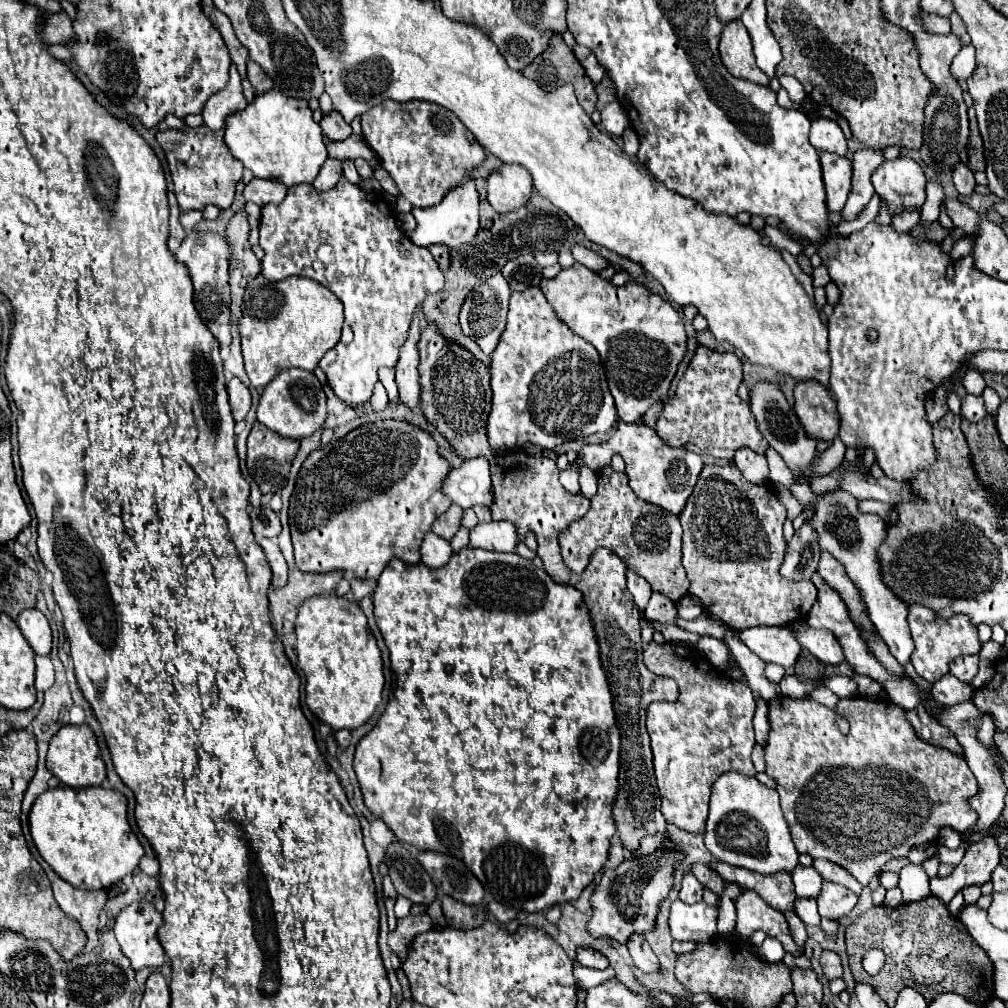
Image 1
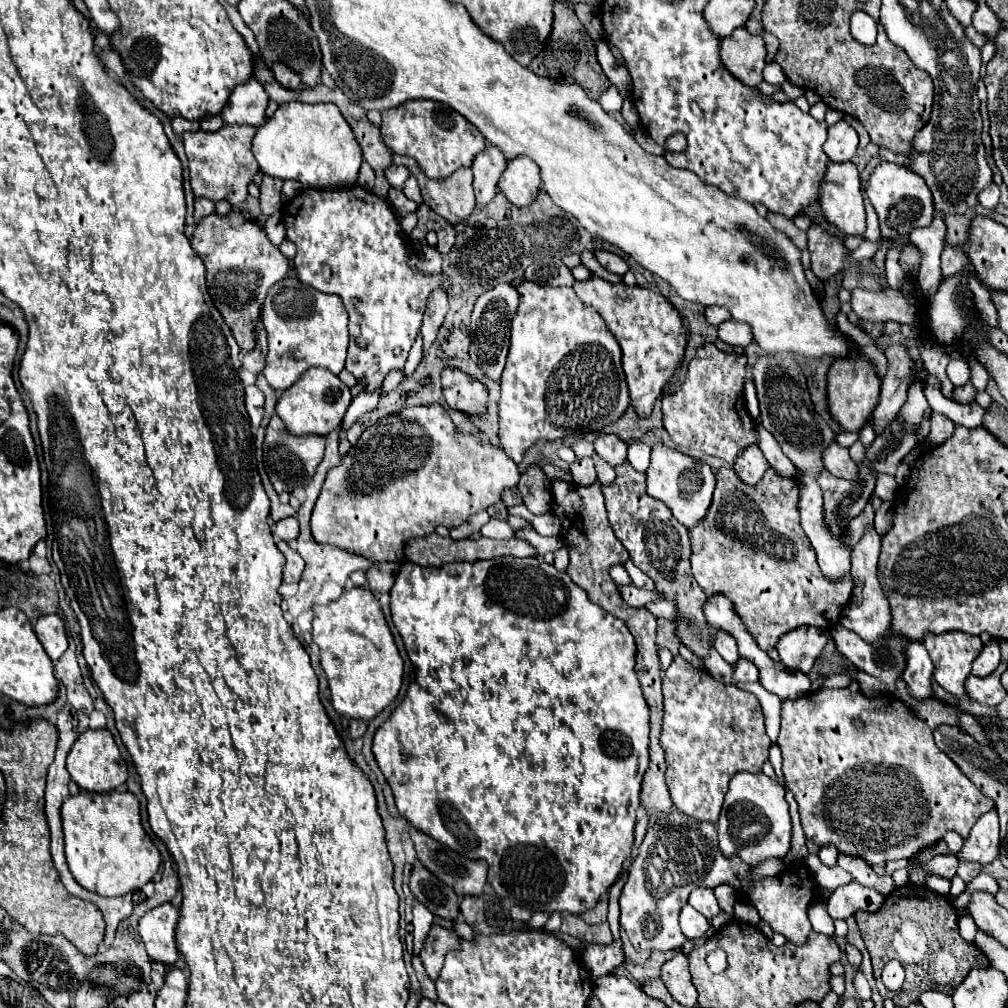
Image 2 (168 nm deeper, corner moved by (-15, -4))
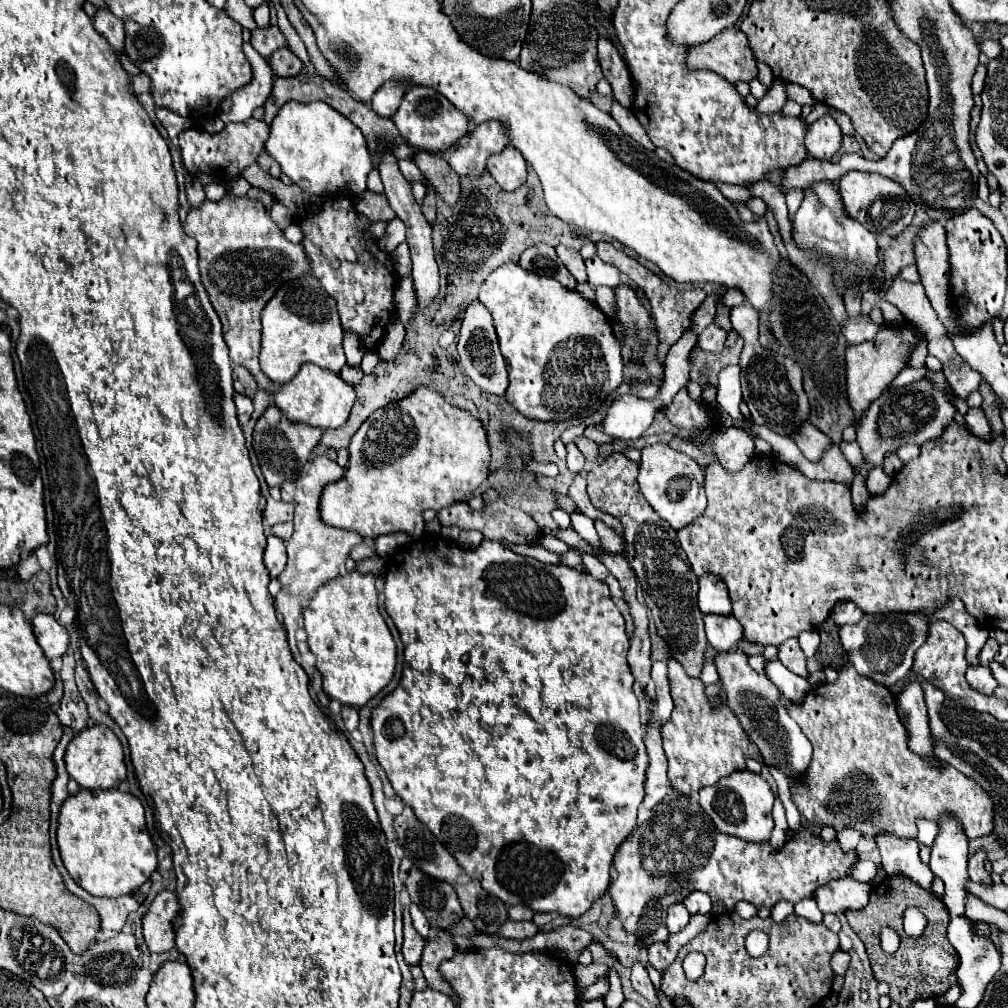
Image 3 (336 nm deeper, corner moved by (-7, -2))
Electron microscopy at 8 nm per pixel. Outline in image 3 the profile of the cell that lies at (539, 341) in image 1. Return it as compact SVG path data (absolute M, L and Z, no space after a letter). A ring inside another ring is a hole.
M503 264L485 280L479 294L479 300L493 316L499 348L507 364L509 388L505 392L505 400L525 418L543 422L583 420L597 412L599 406L603 406L605 398L621 386L621 348L613 334L611 322L593 302L587 302L583 296L579 296L579 292L563 288L553 278L543 278L535 272L527 272L519 264Z

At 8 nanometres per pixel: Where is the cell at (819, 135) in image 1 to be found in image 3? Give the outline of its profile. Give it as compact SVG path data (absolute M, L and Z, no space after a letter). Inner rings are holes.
M823 116L817 122L813 122L805 136L805 146L809 154L819 160L833 160L841 144L843 144L843 132L831 116Z

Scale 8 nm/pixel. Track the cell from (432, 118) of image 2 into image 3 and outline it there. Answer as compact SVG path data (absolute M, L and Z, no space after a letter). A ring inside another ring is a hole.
M413 86L405 92L401 106L391 116L391 120L395 122L401 138L407 142L407 146L411 146L417 152L421 150L421 152L429 152L429 154L437 154L437 156L443 156L447 150L455 148L459 144L459 140L469 134L469 118L463 112L455 110L455 106L451 106L451 102L447 102L447 98L443 98L435 90L429 90L423 86Z

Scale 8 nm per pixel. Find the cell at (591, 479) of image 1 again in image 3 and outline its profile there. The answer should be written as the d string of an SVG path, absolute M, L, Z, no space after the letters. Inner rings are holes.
M581 436L581 438L577 438L577 442L575 442L575 444L579 446L579 450L583 452L583 456L585 456L585 460L587 460L587 462L595 462L595 460L597 460L599 446L597 446L595 442L591 442L589 438Z

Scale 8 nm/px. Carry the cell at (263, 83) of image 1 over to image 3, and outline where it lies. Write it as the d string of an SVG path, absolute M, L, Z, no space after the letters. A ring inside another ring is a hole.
M281 48L275 54L271 54L269 66L271 66L271 70L273 70L275 76L283 76L283 78L293 78L303 68L301 60L289 48Z

